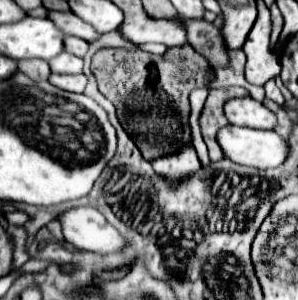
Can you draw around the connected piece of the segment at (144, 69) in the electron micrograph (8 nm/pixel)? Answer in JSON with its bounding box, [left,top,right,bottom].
[91,43,211,161]

